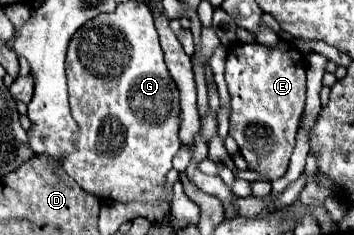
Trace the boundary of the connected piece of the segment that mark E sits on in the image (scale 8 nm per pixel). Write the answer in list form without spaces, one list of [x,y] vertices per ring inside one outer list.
[[[283,40],[275,48],[267,48],[257,42],[251,42],[251,44],[235,44],[227,52],[225,82],[229,86],[229,96],[231,96],[229,136],[233,136],[235,142],[239,144],[239,150],[247,160],[249,168],[269,176],[269,180],[281,178],[289,166],[301,114],[305,108],[305,64],[307,64],[305,54],[297,50],[291,42],[283,42]]]

